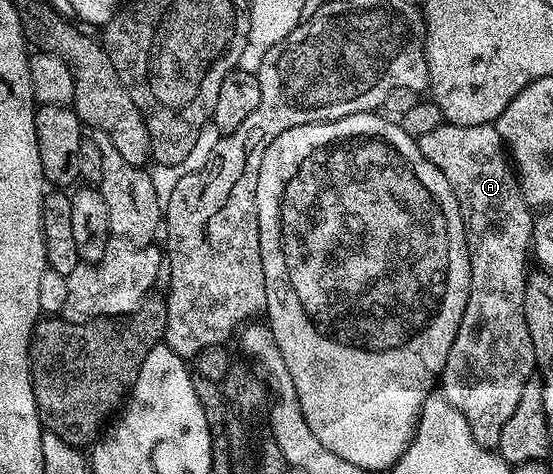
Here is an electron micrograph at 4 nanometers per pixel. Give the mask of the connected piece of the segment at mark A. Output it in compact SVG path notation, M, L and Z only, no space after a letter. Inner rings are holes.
M444 121L417 142L421 153L439 170L445 181L449 181L457 197L471 257L471 288L453 349L449 349L449 357L445 361L441 394L451 402L453 409L461 413L461 417L465 417L473 433L473 441L482 447L495 449L501 441L501 429L505 429L505 421L513 417L521 401L521 389L537 371L523 304L523 290L529 274L527 255L529 259L533 211L523 197L516 169L495 125L453 125Z

